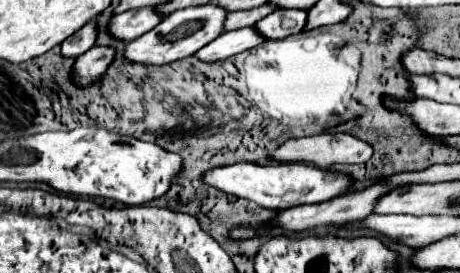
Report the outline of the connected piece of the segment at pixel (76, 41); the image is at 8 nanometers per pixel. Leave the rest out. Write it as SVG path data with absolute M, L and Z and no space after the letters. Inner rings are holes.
M90 21L88 25L84 25L84 29L80 29L72 37L68 37L68 41L64 41L64 45L62 45L62 57L76 59L82 53L86 53L88 49L92 49L94 41L96 41L96 23Z

